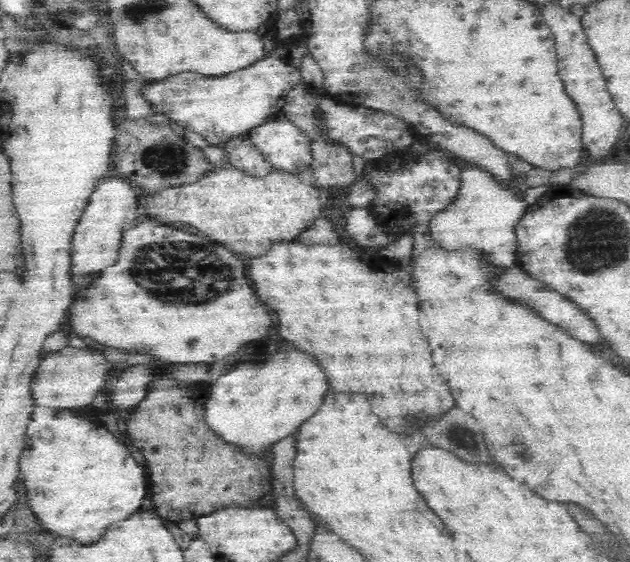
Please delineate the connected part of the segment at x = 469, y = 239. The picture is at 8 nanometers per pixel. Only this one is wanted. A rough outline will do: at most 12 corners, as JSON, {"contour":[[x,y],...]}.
{"contour":[[487,170],[461,172],[453,201],[431,217],[445,251],[518,265],[522,194]]}

